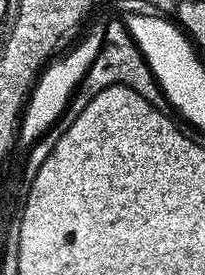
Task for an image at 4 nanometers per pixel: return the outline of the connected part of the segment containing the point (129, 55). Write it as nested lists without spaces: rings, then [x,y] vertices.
[[[110,20],[106,22],[102,47],[96,58],[92,60],[91,66],[94,70],[88,68],[82,82],[74,88],[74,93],[70,97],[66,110],[52,124],[50,130],[46,134],[39,136],[37,142],[29,147],[25,159],[30,162],[30,170],[38,170],[40,164],[44,164],[44,160],[48,160],[48,152],[52,152],[56,140],[60,140],[60,136],[64,132],[68,132],[68,128],[72,128],[72,124],[76,124],[76,116],[80,116],[80,112],[84,112],[86,105],[100,92],[104,92],[104,88],[127,86],[136,92],[142,90],[140,96],[144,96],[144,100],[148,100],[148,104],[152,104],[157,110],[164,110],[167,107],[168,100],[162,90],[162,85],[158,83],[158,77],[154,75],[152,68],[146,63],[146,57],[142,55],[141,48],[134,43],[134,37],[126,30],[125,21],[112,22]]]

